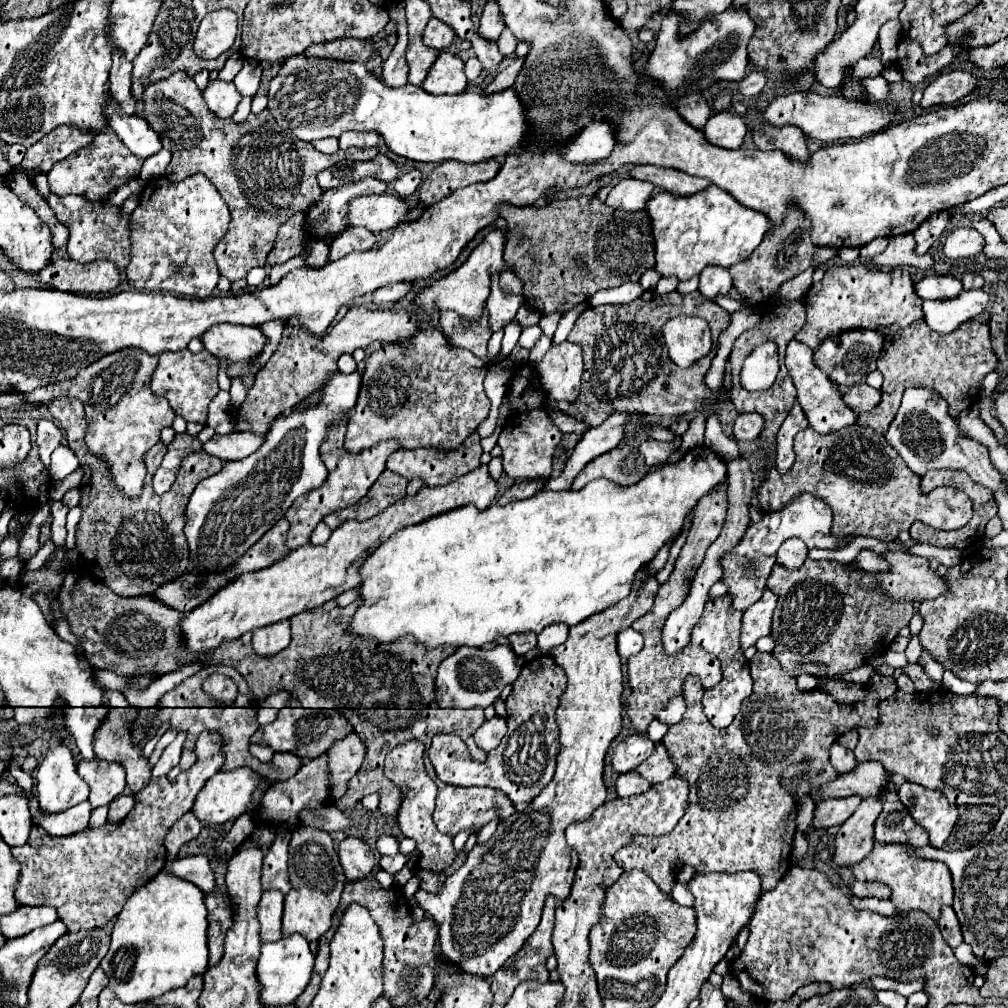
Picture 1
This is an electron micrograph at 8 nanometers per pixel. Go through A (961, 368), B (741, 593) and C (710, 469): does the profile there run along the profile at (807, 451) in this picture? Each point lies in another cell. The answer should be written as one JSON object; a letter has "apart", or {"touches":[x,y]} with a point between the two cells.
{"A":{"touches":[870,427]},"B":{"touches":[823,501]},"C":"apart"}

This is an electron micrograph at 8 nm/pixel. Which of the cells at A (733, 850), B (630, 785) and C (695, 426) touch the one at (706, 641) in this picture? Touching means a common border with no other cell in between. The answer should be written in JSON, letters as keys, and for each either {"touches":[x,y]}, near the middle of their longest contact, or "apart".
{"A":{"touches":[741,703]},"B":"apart","C":"apart"}

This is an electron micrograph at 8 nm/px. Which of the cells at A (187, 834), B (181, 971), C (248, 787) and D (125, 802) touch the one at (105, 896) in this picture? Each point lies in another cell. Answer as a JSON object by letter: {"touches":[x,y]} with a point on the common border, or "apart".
{"A":{"touches":[169,830]},"B":{"touches":[135,889]},"C":{"touches":[201,787]},"D":{"touches":[125,816]}}

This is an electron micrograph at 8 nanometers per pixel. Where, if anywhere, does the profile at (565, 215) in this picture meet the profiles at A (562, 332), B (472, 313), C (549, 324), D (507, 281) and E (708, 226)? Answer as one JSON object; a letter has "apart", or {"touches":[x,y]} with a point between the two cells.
{"A":{"touches":[575,306]},"B":{"touches":[504,248]},"C":{"touches":[552,313]},"D":{"touches":[519,279]},"E":{"touches":[652,236]}}

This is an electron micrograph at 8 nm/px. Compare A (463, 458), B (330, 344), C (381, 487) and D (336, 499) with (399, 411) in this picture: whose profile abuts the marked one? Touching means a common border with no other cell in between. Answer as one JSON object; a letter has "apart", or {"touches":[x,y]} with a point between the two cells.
{"A":{"touches":[438,447]},"B":{"touches":[402,341]},"C":"apart","D":{"touches":[368,447]}}

